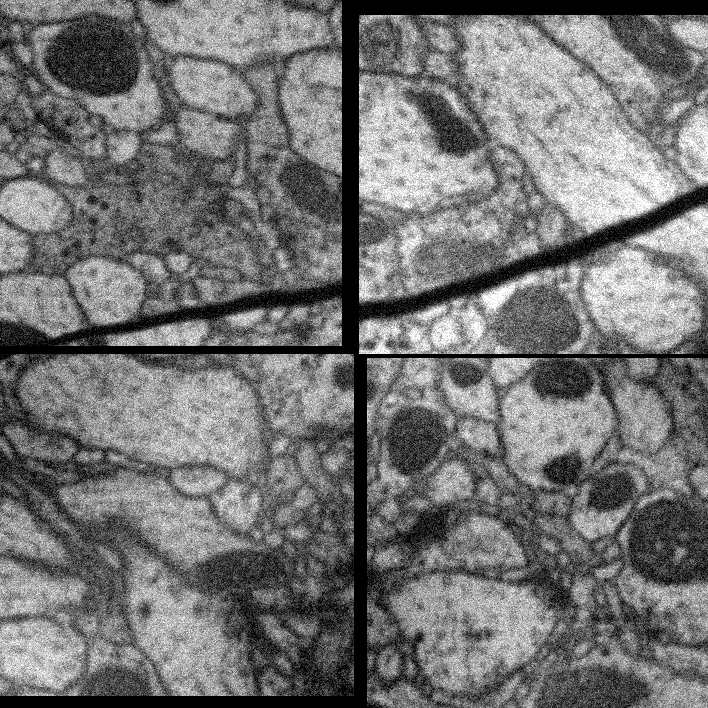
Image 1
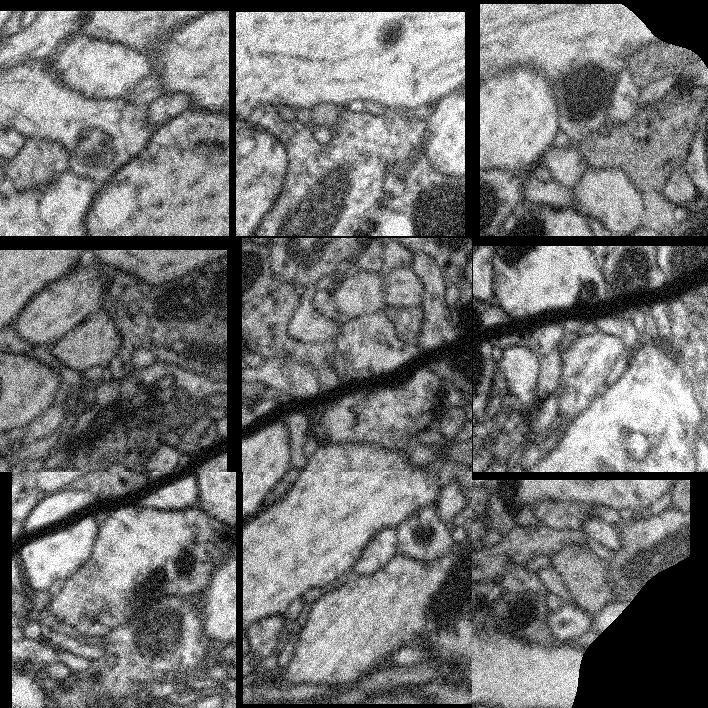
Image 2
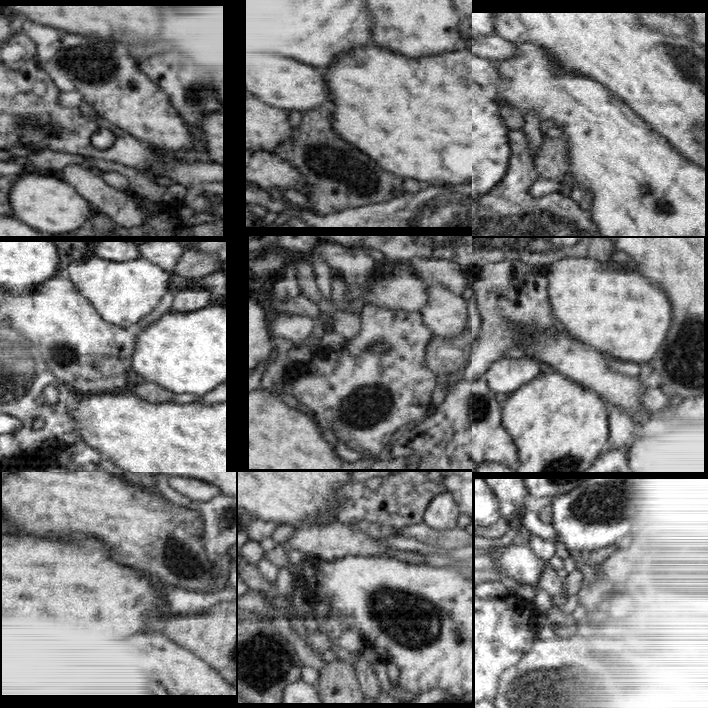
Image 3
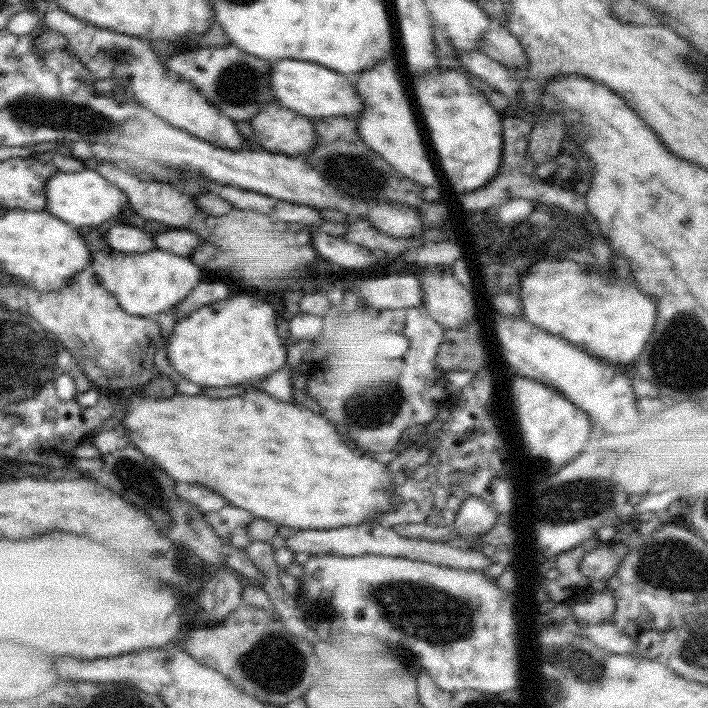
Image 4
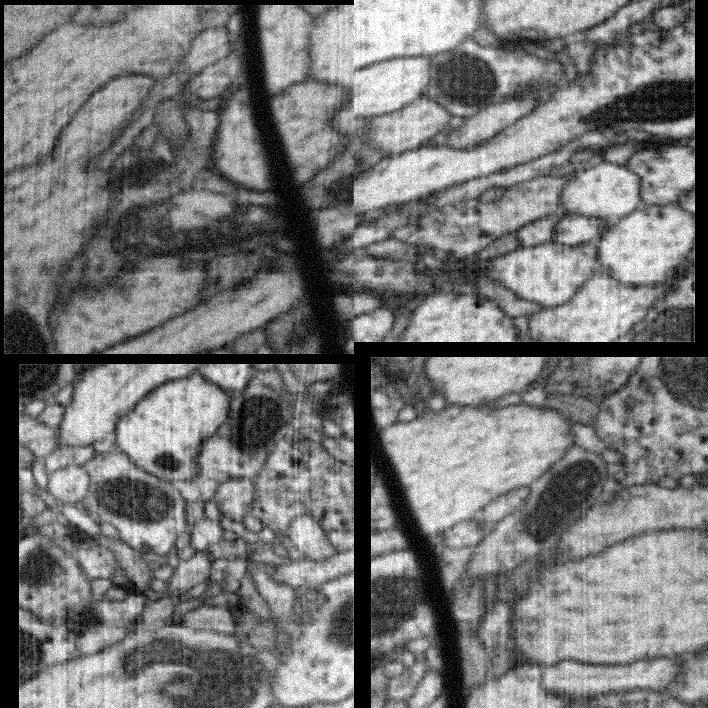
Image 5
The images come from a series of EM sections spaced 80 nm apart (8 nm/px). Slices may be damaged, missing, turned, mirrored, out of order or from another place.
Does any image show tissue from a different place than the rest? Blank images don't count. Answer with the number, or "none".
none

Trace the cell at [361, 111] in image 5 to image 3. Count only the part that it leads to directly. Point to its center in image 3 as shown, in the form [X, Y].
[283, 82]

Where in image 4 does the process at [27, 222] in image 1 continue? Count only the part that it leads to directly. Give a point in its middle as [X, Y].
[82, 199]

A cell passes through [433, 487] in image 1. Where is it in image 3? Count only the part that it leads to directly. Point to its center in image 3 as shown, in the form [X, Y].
[443, 513]

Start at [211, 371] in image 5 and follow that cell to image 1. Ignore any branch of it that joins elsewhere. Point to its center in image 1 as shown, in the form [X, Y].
[510, 366]

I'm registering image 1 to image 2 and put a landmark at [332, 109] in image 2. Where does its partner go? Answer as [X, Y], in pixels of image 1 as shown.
[563, 211]

